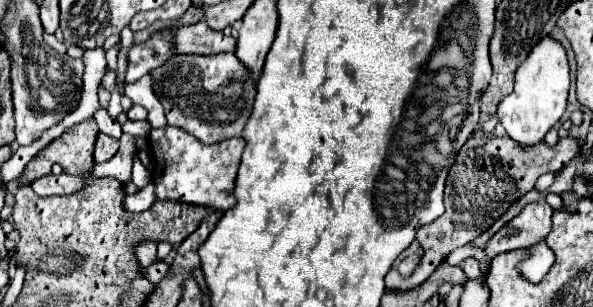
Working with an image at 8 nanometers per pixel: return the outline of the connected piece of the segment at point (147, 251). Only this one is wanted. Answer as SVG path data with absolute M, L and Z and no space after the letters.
M142 242L136 248L136 256L142 266L152 266L152 264L160 262L160 260L156 260L156 242Z

